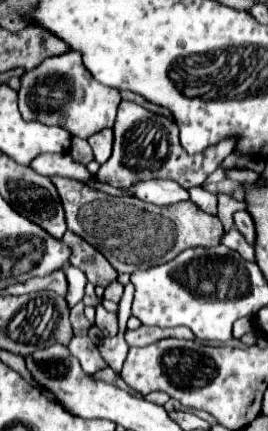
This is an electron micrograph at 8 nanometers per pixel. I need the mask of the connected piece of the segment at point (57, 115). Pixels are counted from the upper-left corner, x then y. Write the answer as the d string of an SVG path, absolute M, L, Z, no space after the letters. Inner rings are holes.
M70 50L66 54L60 54L56 58L46 58L46 62L40 62L40 66L26 70L20 76L20 88L18 88L18 110L26 122L46 122L46 126L60 126L68 130L72 136L78 136L82 140L90 138L102 128L112 128L116 120L120 104L120 94L116 88L108 88L100 82L96 82L88 70L82 64L82 58L78 52ZM40 86L62 86L66 90L64 102L52 102L40 98Z

